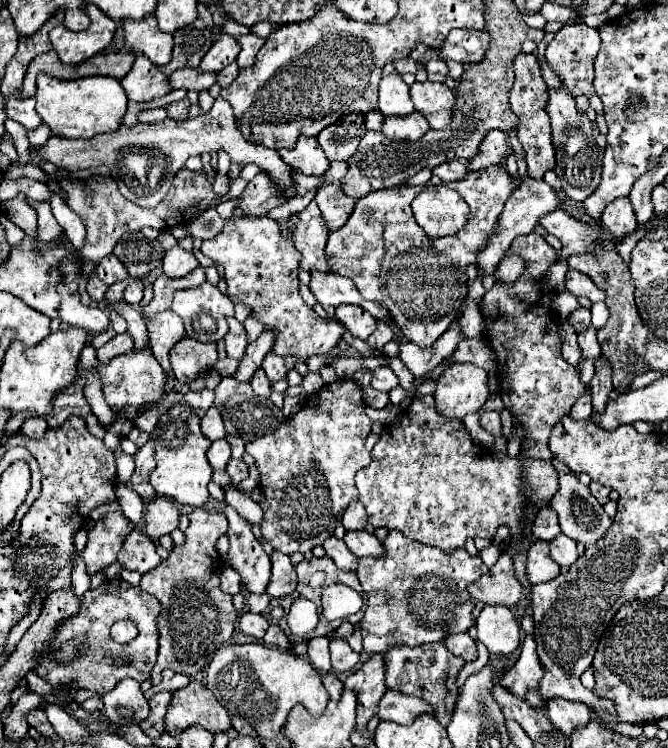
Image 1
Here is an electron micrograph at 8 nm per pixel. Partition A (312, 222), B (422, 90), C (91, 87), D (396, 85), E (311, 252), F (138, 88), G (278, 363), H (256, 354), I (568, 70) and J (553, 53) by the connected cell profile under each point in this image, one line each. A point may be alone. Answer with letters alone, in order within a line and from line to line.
A E
B
C
D
F
G
H
I J

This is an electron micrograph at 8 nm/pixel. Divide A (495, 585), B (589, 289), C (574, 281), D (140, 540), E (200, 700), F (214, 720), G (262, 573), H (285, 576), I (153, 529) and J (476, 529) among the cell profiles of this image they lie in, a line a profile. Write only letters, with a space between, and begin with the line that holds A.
A
B C
D
E F
G
H
I
J

